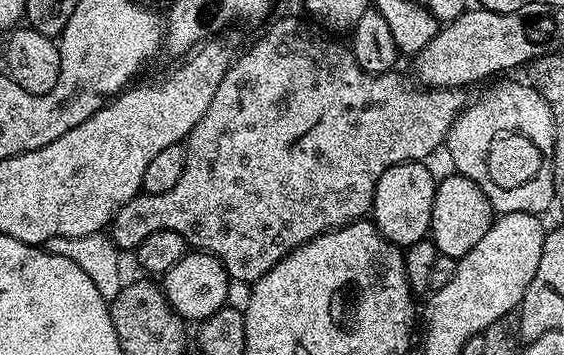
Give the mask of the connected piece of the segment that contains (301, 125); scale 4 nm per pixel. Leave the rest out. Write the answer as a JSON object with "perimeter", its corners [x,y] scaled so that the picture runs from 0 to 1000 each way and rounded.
{"perimeter":[[[486,51],[482,62],[475,68],[477,79],[470,87],[470,101],[450,127],[443,144],[434,144],[418,158],[413,175],[408,177],[402,206],[395,217],[395,228],[388,228],[388,251],[381,251],[381,273],[374,273],[374,296],[367,296],[367,318],[360,318],[360,330],[353,330],[353,341],[346,352],[346,363],[339,363],[335,389],[326,394],[324,411],[328,417],[328,462],[324,465],[324,499],[317,499],[317,513],[312,515],[310,532],[303,532],[296,544],[287,549],[259,549],[255,544],[241,549],[232,566],[225,566],[225,577],[218,577],[218,589],[211,589],[211,600],[202,611],[200,625],[193,631],[190,651],[200,676],[200,687],[207,693],[216,710],[229,707],[229,713],[241,710],[243,693],[254,679],[261,679],[261,668],[268,668],[268,656],[282,656],[284,651],[301,651],[303,656],[317,656],[317,668],[324,668],[330,687],[337,699],[365,707],[369,718],[379,718],[394,746],[399,752],[399,766],[406,775],[408,789],[418,792],[420,786],[433,803],[447,803],[454,797],[459,780],[466,780],[466,769],[473,769],[482,758],[493,735],[502,724],[509,724],[518,713],[521,696],[537,690],[544,679],[551,679],[559,668],[574,662],[578,651],[594,651],[601,639],[613,639],[617,628],[629,628],[645,620],[649,608],[656,603],[661,580],[661,535],[665,521],[672,510],[672,499],[679,499],[679,487],[686,487],[686,476],[693,476],[700,465],[709,459],[738,459],[741,454],[759,451],[759,437],[773,420],[775,411],[787,406],[796,389],[796,358],[807,344],[810,327],[824,310],[828,299],[828,276],[824,279],[826,259],[817,251],[791,251],[787,245],[748,245],[738,231],[716,223],[715,214],[704,211],[706,206],[691,206],[686,211],[654,211],[649,200],[642,197],[640,186],[629,172],[624,141],[617,130],[603,132],[598,121],[589,121],[583,107],[574,96],[560,99],[544,68],[534,54],[491,54]]]}

